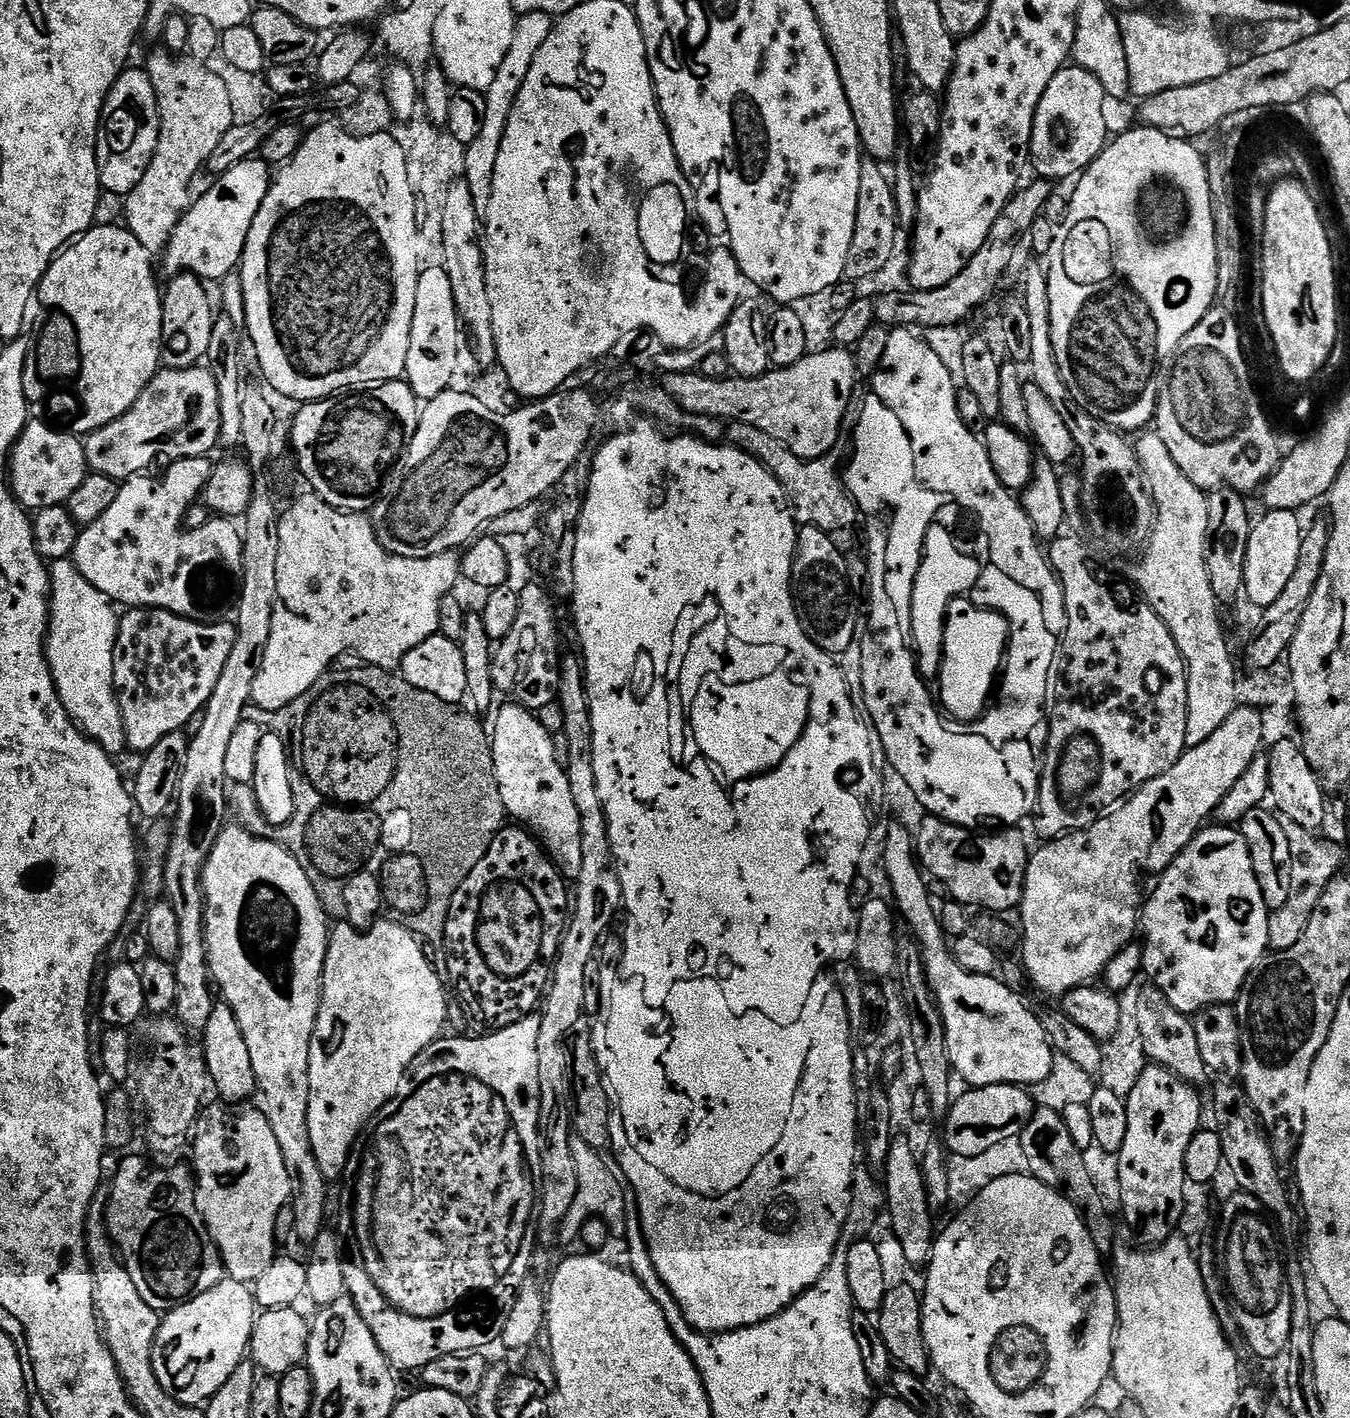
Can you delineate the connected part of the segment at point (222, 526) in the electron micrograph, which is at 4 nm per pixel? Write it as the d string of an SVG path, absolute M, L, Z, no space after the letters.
M195 456L194 458L182 458L181 460L173 460L167 465L168 469L155 480L152 474L141 474L132 476L128 480L120 484L118 494L114 498L113 504L106 509L106 514L102 514L102 518L98 518L98 522L87 525L81 531L76 549L72 551L70 559L78 566L78 570L82 574L82 578L86 578L86 582L90 582L90 586L94 586L98 590L102 590L102 594L106 594L109 600L117 605L128 604L129 609L134 608L165 608L168 612L177 612L179 616L184 616L187 620L197 620L200 624L215 624L224 622L229 619L230 613L240 602L240 583L242 582L242 546L244 545L244 537L241 529L236 528L231 519L228 518L212 518L208 524L202 526L201 529L185 529L183 526L183 516L187 512L187 508L197 503L201 499L206 482L210 478L214 464L208 456Z

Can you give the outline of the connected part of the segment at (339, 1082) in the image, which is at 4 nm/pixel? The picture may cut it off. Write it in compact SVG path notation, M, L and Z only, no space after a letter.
M384 918L376 923L367 930L361 930L352 922L340 922L331 929L324 978L320 981L320 1009L310 1042L308 1125L318 1170L322 1170L324 1179L329 1182L343 1177L352 1148L364 1136L364 1127L371 1125L382 1108L391 1103L414 1058L418 1058L426 1046L441 1039L443 1032L440 1031L448 1016L448 1000L444 997L446 984L441 973L432 969L424 953L425 945L399 922Z

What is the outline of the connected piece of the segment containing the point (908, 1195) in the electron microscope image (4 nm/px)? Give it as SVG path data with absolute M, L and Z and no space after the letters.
M908 1138L893 1139L889 1147L888 1160L882 1167L882 1187L886 1197L887 1223L892 1225L892 1232L902 1242L909 1265L927 1265L932 1259L934 1228L932 1232L932 1215L934 1209L928 1204L926 1182L923 1180L921 1163L915 1160L914 1150Z

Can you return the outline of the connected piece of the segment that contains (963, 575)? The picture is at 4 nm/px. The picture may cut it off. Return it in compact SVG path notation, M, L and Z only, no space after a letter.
M940 522L933 523L928 528L919 570L913 575L915 588L911 615L914 618L914 635L917 637L919 672L922 678L929 680L936 669L937 655L941 651L940 625L943 610L954 597L969 593L981 569L981 563L978 564L972 557L964 554Z

